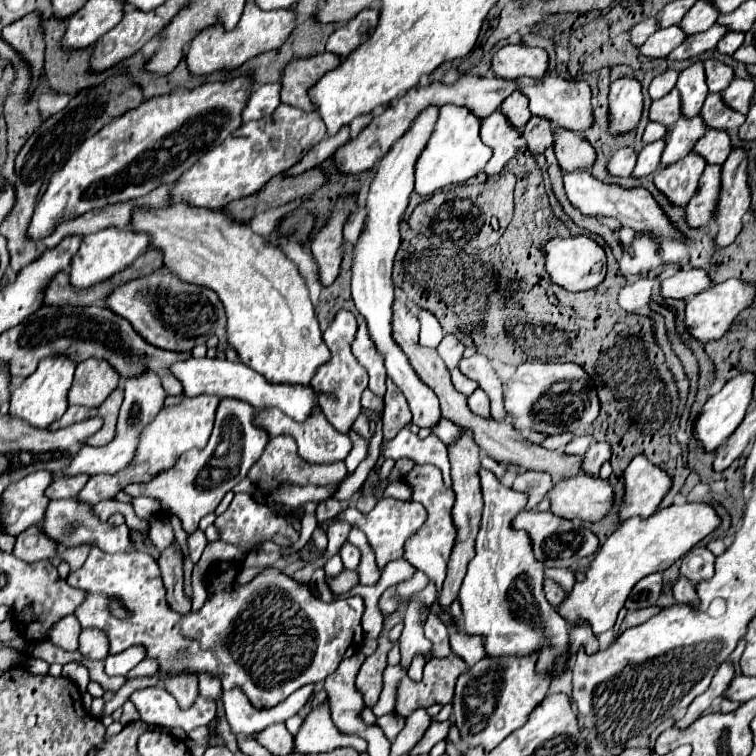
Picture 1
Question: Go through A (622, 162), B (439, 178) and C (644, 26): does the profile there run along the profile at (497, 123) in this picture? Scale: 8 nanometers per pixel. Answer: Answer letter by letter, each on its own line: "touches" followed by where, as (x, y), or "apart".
A: apart
B: touches (485, 144)
C: apart

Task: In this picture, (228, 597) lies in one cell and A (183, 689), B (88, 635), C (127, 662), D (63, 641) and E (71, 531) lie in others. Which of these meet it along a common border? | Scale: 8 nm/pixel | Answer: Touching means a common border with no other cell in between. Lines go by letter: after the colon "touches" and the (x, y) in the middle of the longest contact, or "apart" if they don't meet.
A: touches (180, 672)
B: touches (103, 632)
C: touches (131, 646)
D: touches (78, 620)
E: touches (111, 552)

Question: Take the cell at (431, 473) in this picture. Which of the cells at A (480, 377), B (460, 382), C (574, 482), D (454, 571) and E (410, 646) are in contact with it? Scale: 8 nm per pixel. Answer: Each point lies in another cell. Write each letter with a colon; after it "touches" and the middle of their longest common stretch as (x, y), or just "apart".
A: apart
B: apart
C: apart
D: touches (454, 538)
E: touches (435, 584)

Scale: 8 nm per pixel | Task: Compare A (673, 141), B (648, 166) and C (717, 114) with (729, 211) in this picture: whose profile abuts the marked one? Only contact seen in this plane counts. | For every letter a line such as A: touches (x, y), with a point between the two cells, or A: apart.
A: apart
B: apart
C: apart

